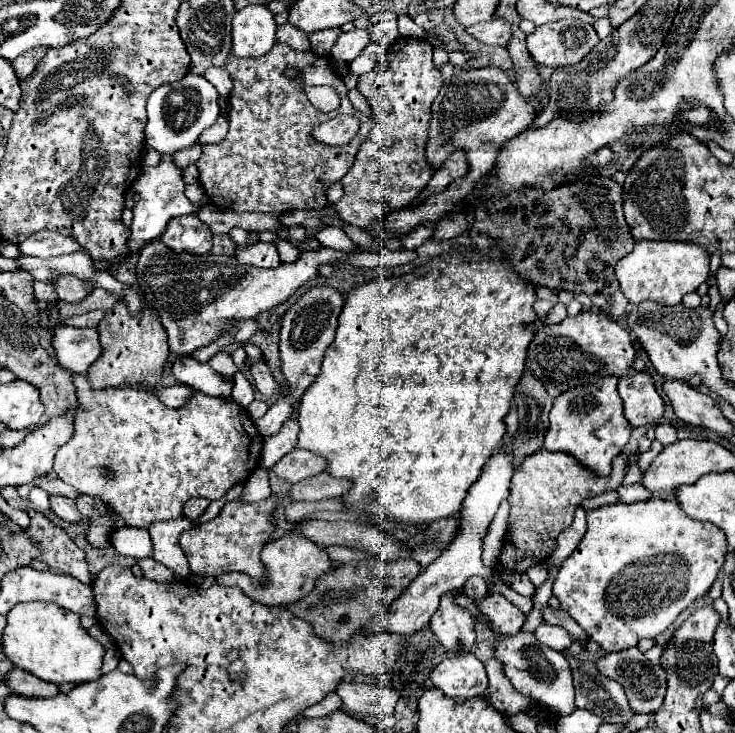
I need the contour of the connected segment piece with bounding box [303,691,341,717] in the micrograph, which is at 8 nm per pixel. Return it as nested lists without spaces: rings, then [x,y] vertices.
[[[331,691],[323,701],[315,703],[311,709],[305,709],[303,717],[317,717],[317,713],[333,713],[337,709],[341,709],[341,699],[335,691]]]

